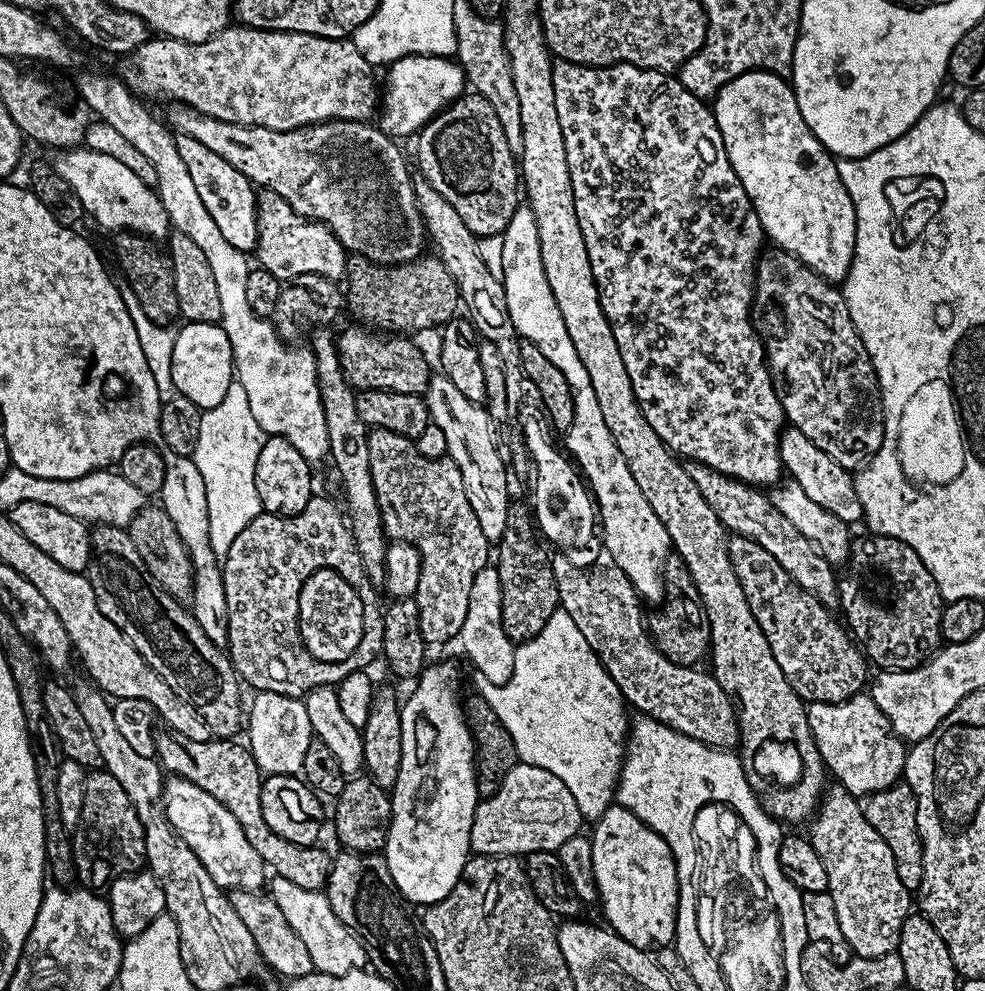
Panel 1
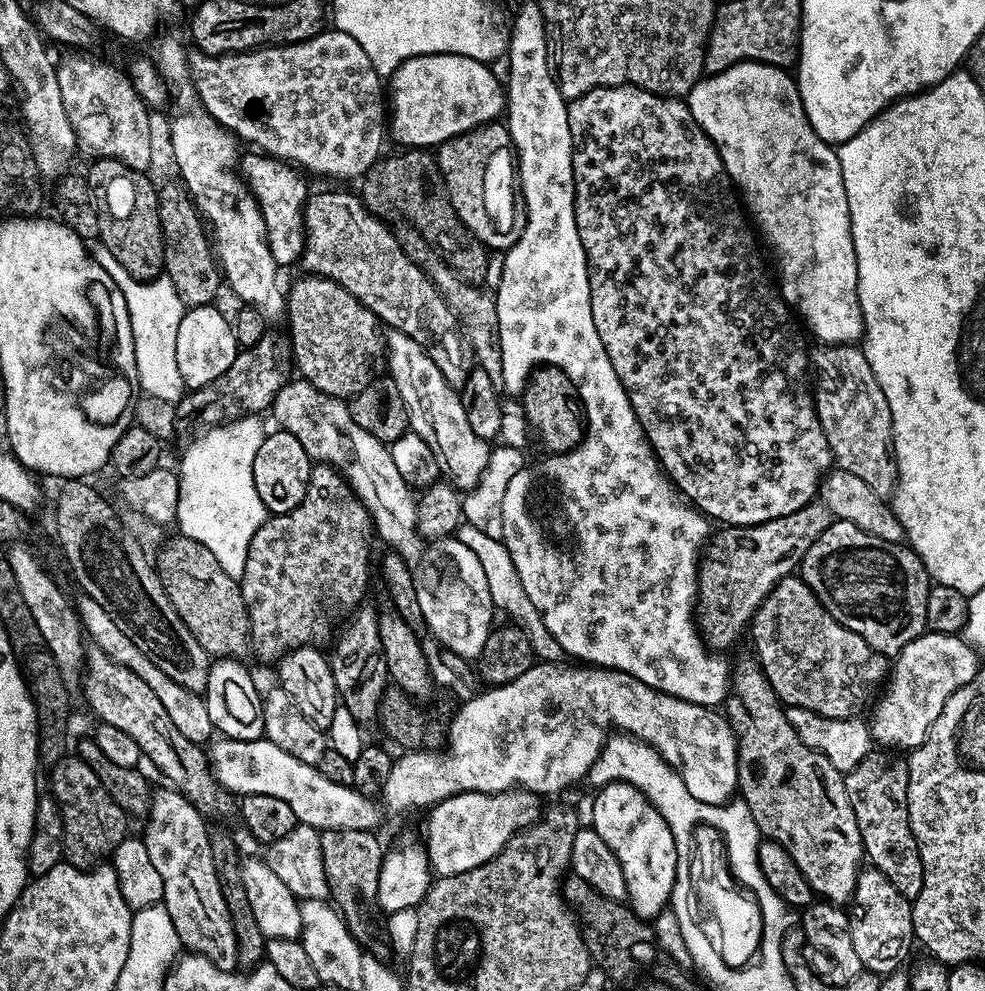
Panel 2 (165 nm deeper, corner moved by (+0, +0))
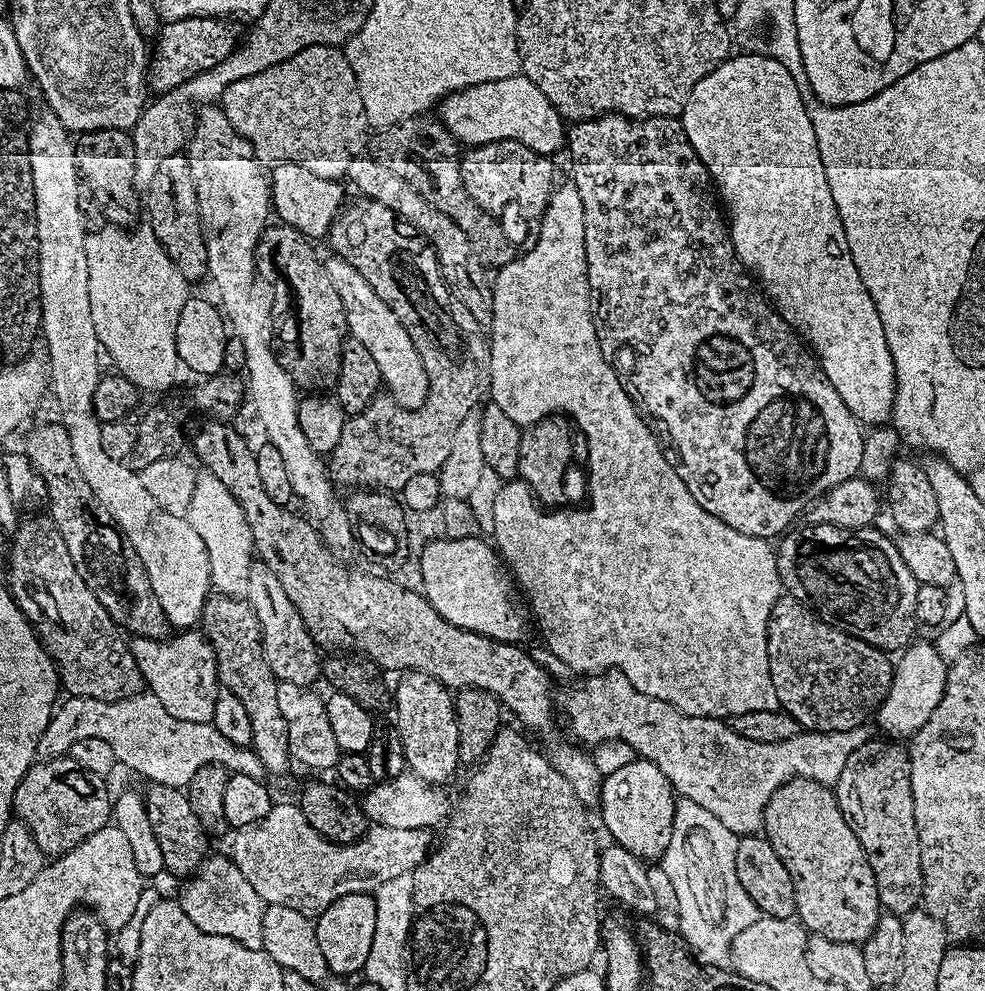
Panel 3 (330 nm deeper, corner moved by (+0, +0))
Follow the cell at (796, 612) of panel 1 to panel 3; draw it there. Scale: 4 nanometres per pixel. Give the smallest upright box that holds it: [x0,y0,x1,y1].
[768,594,894,732]

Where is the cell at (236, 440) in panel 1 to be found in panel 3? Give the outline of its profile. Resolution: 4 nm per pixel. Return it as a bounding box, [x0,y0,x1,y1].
[186,474,254,598]

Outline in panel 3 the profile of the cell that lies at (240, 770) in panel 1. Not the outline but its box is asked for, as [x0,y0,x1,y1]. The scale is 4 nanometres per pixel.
[6,514,145,702]

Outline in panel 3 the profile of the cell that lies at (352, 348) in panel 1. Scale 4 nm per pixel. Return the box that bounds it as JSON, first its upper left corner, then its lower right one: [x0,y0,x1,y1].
[256,226,349,394]

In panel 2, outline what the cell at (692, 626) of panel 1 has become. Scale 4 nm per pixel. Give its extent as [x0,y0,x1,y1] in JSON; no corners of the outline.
[694,502,833,653]

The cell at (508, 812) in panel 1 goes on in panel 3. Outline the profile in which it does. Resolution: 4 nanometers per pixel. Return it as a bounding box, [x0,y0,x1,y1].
[230,802,433,914]

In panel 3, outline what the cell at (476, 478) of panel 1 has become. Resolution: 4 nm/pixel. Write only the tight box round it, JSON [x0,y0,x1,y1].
[324,254,428,408]

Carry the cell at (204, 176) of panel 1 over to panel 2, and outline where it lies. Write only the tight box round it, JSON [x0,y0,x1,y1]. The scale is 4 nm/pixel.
[238,150,310,266]

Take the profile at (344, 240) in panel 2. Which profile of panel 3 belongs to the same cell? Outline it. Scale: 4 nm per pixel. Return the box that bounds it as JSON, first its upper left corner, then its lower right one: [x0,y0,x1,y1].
[326,198,492,494]

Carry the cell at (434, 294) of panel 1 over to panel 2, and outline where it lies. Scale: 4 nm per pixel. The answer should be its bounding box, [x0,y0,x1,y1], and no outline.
[358,148,490,285]

